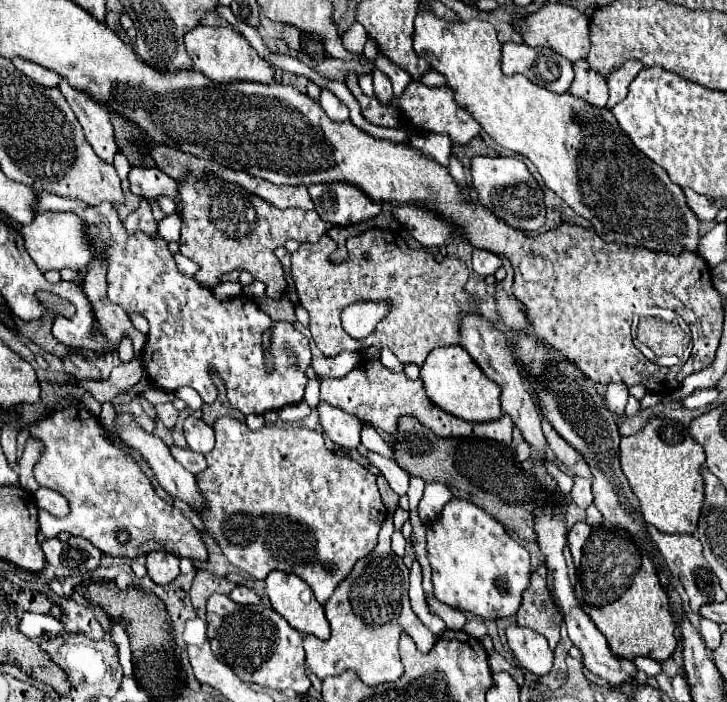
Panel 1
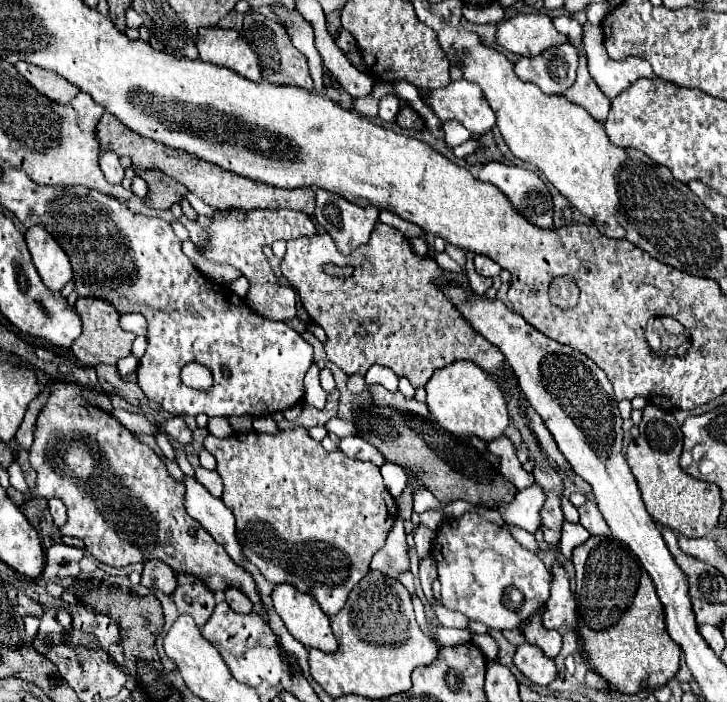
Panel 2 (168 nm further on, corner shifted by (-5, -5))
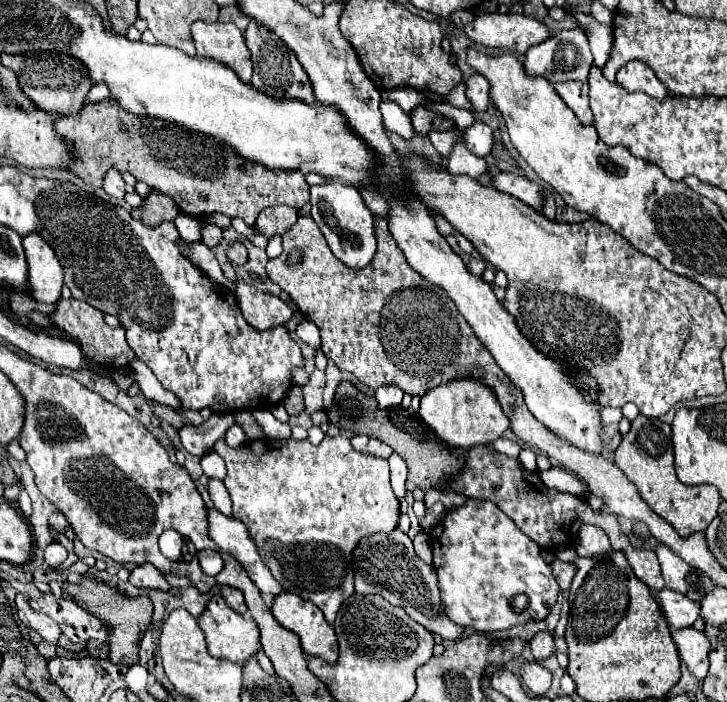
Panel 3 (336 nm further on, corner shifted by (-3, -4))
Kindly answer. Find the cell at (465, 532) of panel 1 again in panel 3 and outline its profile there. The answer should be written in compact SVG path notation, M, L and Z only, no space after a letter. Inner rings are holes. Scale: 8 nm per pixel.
M467 498L463 506L447 510L439 524L431 528L429 540L433 546L433 566L439 576L441 600L447 606L447 616L459 626L471 626L477 632L499 632L515 624L545 620L551 606L557 602L559 586L551 566L541 556L541 548L491 500Z

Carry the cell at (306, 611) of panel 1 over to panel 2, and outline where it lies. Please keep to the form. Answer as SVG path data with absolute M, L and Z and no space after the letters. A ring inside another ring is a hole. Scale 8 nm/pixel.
M279 583L279 585L275 585L275 589L271 593L271 599L273 599L275 611L283 619L287 631L297 641L301 641L305 647L315 647L315 649L321 649L325 653L337 651L337 639L335 639L335 635L331 631L329 617L323 613L323 609L319 607L317 599L313 599L313 595L301 593L297 587L291 587L289 583Z

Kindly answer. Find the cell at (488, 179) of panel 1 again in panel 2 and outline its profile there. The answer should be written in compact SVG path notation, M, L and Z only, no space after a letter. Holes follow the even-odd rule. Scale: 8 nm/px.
M485 163L483 169L479 171L479 179L501 189L503 195L509 199L509 203L515 207L515 211L521 217L525 217L529 223L533 223L535 227L541 227L541 229L551 229L551 225L553 225L553 201L551 201L551 195L547 191L545 183L539 179L537 173L527 171L523 167L515 167L515 165Z

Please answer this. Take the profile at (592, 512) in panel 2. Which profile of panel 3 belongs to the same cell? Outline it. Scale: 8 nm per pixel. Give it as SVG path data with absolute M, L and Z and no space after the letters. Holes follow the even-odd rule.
M583 526L583 530L579 530L579 540L577 540L575 552L579 556L591 558L591 556L609 554L611 546L607 542L607 536L597 526Z

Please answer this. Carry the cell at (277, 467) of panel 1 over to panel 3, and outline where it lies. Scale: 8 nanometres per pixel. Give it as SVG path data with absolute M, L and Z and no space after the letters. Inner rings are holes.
M325 436L317 446L309 440L263 438L249 442L249 446L229 448L225 440L217 440L213 450L227 464L227 478L223 482L233 500L233 518L247 526L271 574L279 578L281 586L285 586L283 590L319 606L325 620L333 624L341 604L355 590L351 570L351 550L355 542L367 534L391 532L399 522L399 500L389 484L387 460L357 452L347 436Z

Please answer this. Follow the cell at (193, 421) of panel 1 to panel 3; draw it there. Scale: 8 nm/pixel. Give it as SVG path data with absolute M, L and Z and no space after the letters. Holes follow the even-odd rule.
M213 450L201 458L201 466L203 466L203 472L205 472L207 478L223 480L225 474L227 474L227 468L225 468L223 458L217 452L213 452Z

